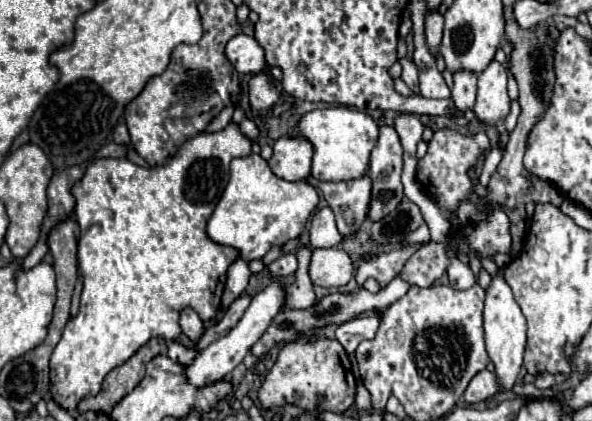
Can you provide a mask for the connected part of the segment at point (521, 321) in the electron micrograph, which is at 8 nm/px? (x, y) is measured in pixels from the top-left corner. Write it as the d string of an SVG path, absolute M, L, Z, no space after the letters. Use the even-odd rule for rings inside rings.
M502 272L492 276L490 286L486 288L486 298L484 298L484 334L486 334L486 350L490 360L496 366L496 376L498 382L504 390L510 390L514 382L518 380L520 368L522 368L522 356L526 348L526 318L522 316L522 310L518 308L510 286L506 284Z

